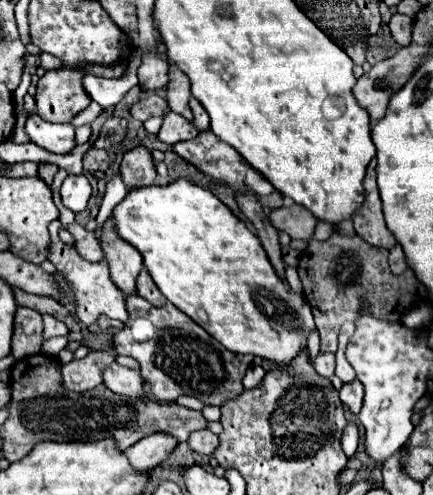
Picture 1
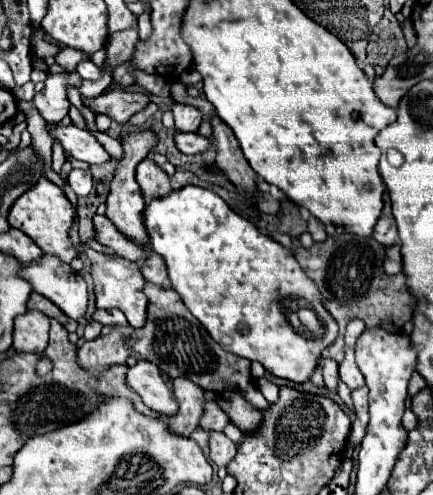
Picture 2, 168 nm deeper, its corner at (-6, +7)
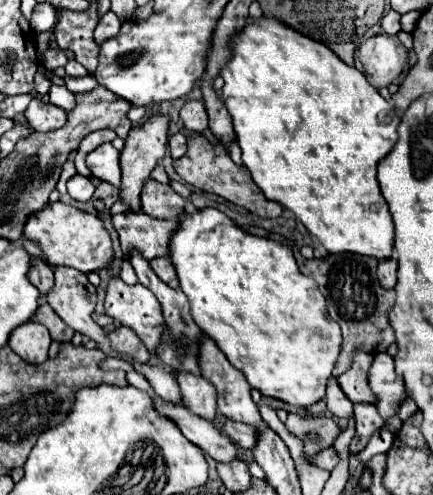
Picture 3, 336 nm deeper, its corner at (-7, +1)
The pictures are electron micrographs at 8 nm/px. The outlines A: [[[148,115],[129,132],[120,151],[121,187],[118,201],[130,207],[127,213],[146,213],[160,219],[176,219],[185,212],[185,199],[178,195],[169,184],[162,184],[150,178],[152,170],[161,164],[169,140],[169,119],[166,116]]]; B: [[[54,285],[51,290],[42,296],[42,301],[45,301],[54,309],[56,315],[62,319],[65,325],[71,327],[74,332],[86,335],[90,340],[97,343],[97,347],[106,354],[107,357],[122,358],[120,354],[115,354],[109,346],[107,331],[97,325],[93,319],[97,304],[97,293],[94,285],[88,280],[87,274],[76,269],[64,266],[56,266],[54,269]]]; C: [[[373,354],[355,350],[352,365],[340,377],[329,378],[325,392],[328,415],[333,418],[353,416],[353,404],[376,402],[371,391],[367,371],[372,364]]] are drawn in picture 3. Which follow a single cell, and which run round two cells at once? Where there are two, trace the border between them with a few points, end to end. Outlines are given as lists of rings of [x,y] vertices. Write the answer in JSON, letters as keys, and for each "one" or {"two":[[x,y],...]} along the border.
{"A":{"two":[[149,178],[143,183],[139,194],[142,211]]},"B":"one","C":{"two":[[337,378],[340,389],[353,403]]}}

